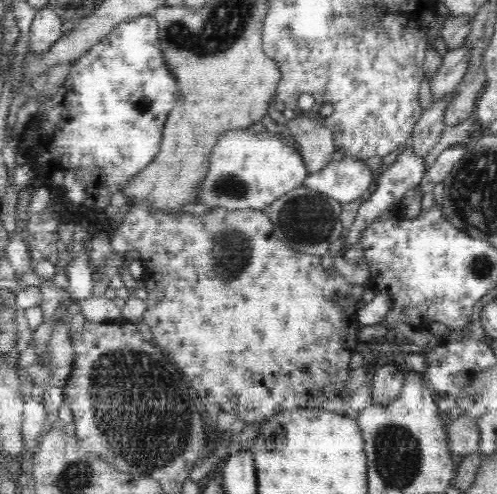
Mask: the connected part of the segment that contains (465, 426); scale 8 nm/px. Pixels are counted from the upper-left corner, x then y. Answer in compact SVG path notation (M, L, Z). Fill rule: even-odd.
M454 414L447 427L448 446L456 460L467 454L479 453L480 433L478 425L470 417Z

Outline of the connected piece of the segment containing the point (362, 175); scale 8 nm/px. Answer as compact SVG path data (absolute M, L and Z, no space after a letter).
M347 156L343 161L330 161L318 173L310 173L304 185L328 195L341 204L354 202L372 186L375 162Z

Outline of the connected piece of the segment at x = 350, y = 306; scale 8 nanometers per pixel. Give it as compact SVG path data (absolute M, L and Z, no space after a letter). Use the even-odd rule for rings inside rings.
M129 207L127 214L119 226L109 235L112 250L117 254L124 255L130 250L140 252L139 259L145 266L144 283L148 292L148 299L144 317L141 319L152 333L152 340L162 350L166 350L172 360L176 362L178 370L186 374L186 382L190 382L190 388L196 390L202 404L220 404L224 398L238 398L237 409L234 406L236 419L243 420L244 424L264 424L270 416L282 411L292 410L298 407L320 407L324 402L336 398L341 393L341 387L346 383L348 375L351 374L350 356L358 349L358 332L361 326L357 320L360 304L352 296L350 283L338 271L330 276L322 267L320 256L306 255L288 247L273 234L273 224L270 222L264 210L236 210L232 212L228 207L214 207L212 210L202 214L186 214L185 217L176 217L167 214L154 214L148 212L145 207Z

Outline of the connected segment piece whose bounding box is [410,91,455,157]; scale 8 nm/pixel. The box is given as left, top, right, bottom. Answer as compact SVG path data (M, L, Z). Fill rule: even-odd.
M455 91L446 94L442 99L432 104L431 108L423 110L410 138L412 141L410 148L412 148L414 155L426 156L428 151L431 151L440 140L446 126L443 121L445 109L452 103L454 94Z

